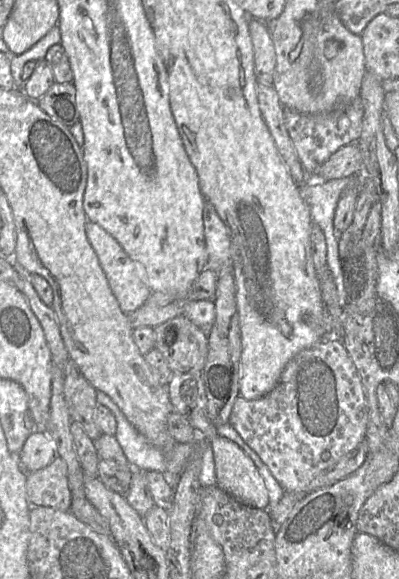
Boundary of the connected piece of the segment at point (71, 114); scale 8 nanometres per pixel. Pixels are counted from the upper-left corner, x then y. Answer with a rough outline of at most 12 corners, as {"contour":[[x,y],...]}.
{"contour":[[54,82],[37,104],[67,127],[79,121],[72,82]]}

